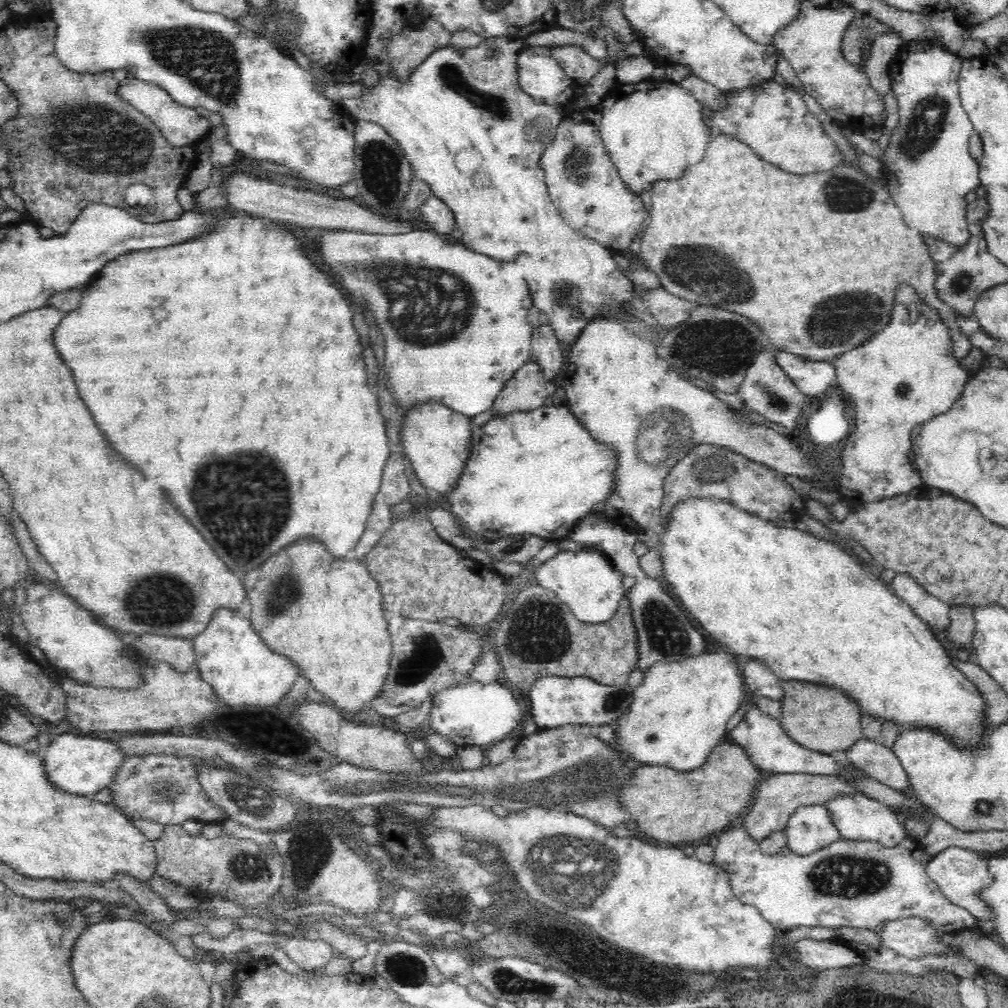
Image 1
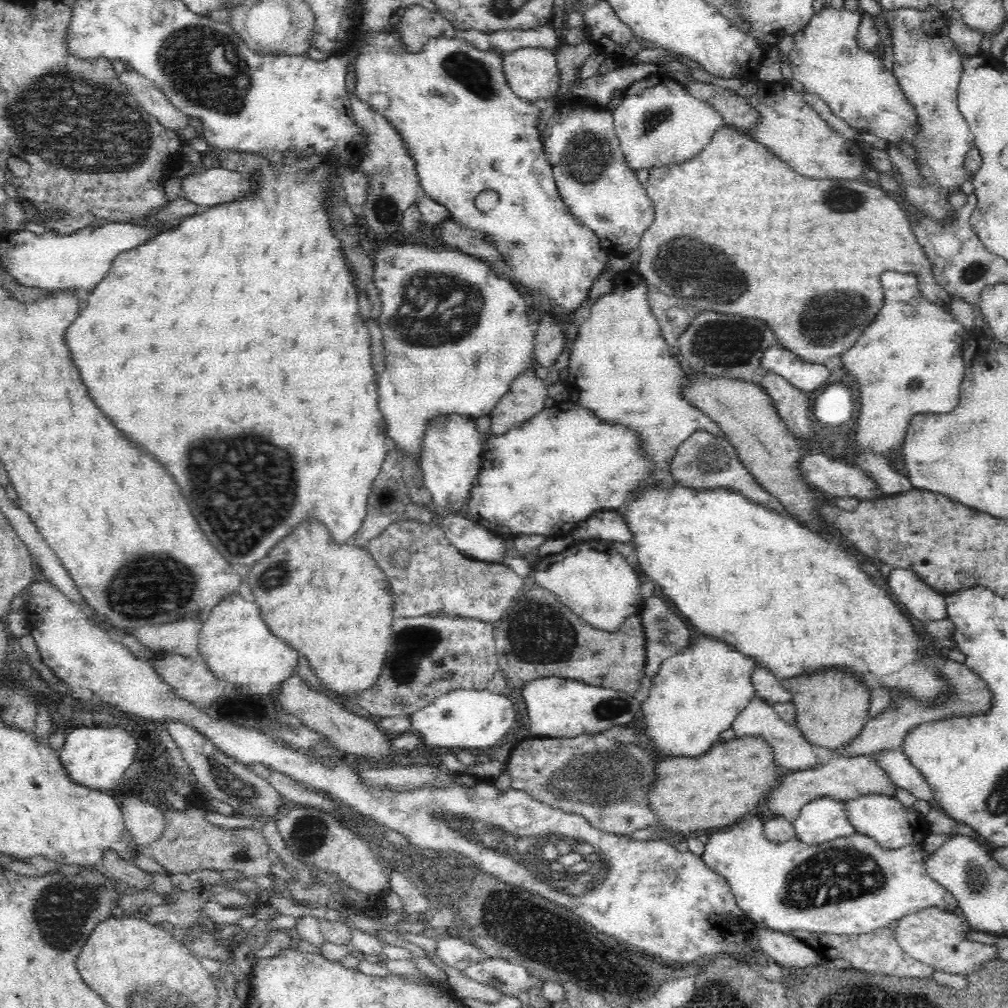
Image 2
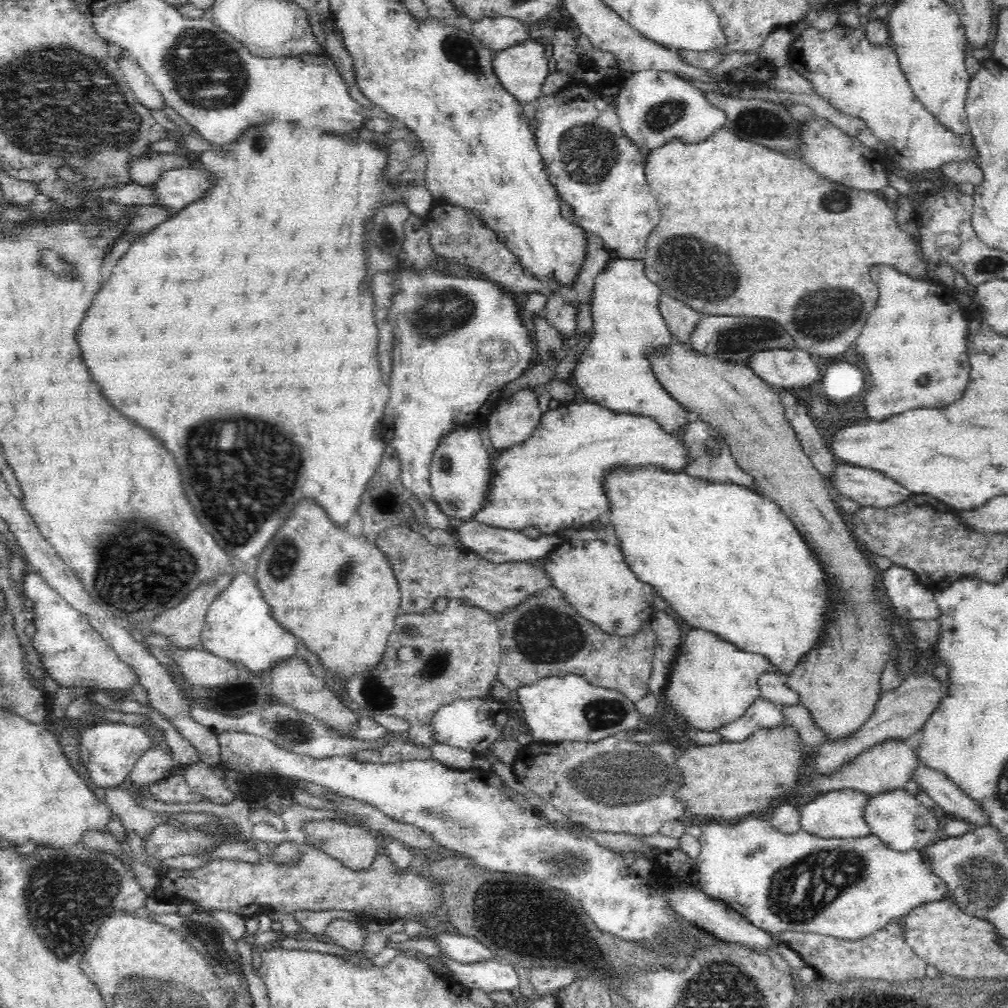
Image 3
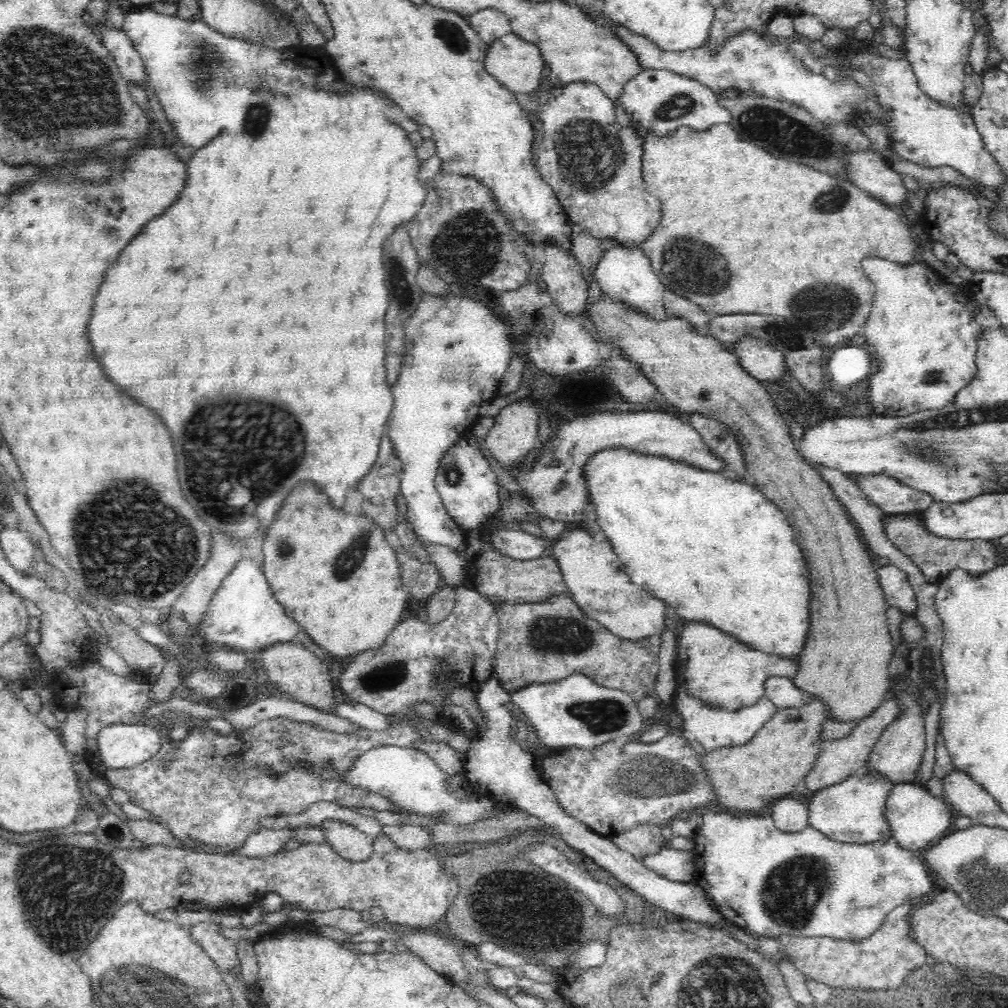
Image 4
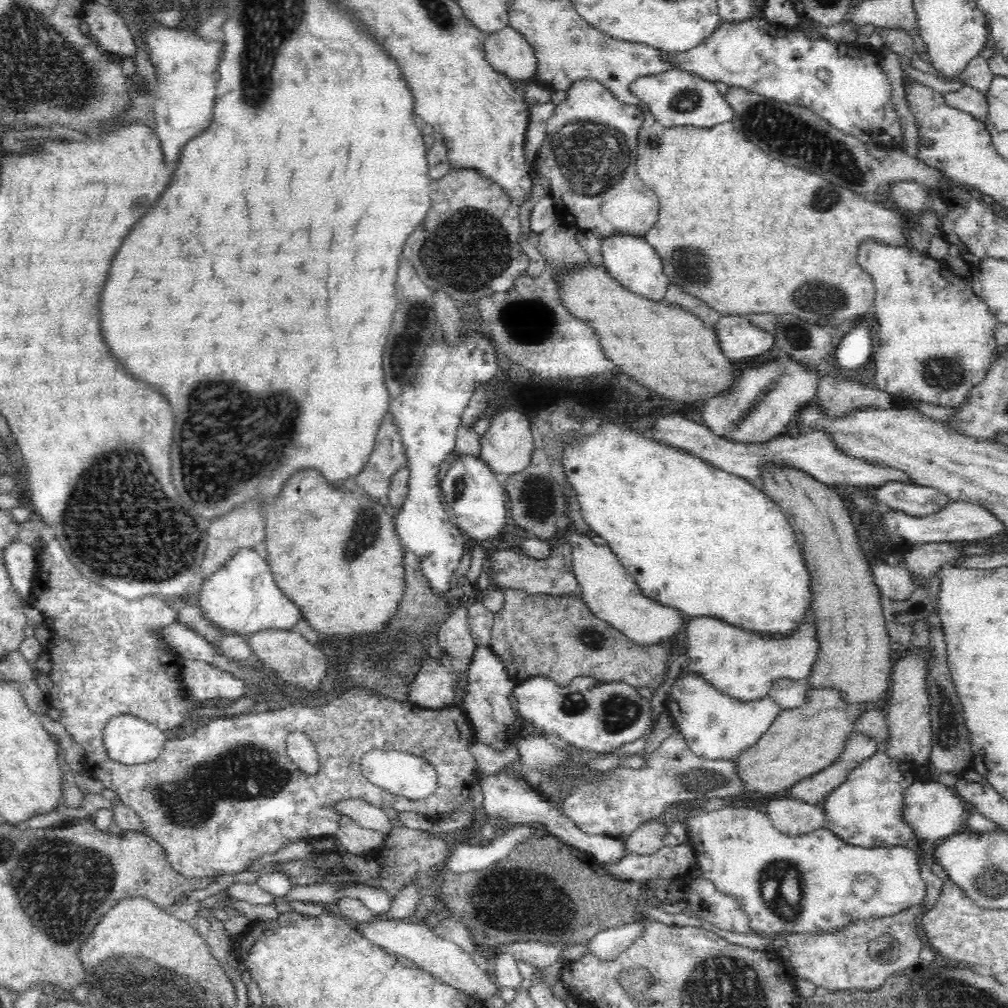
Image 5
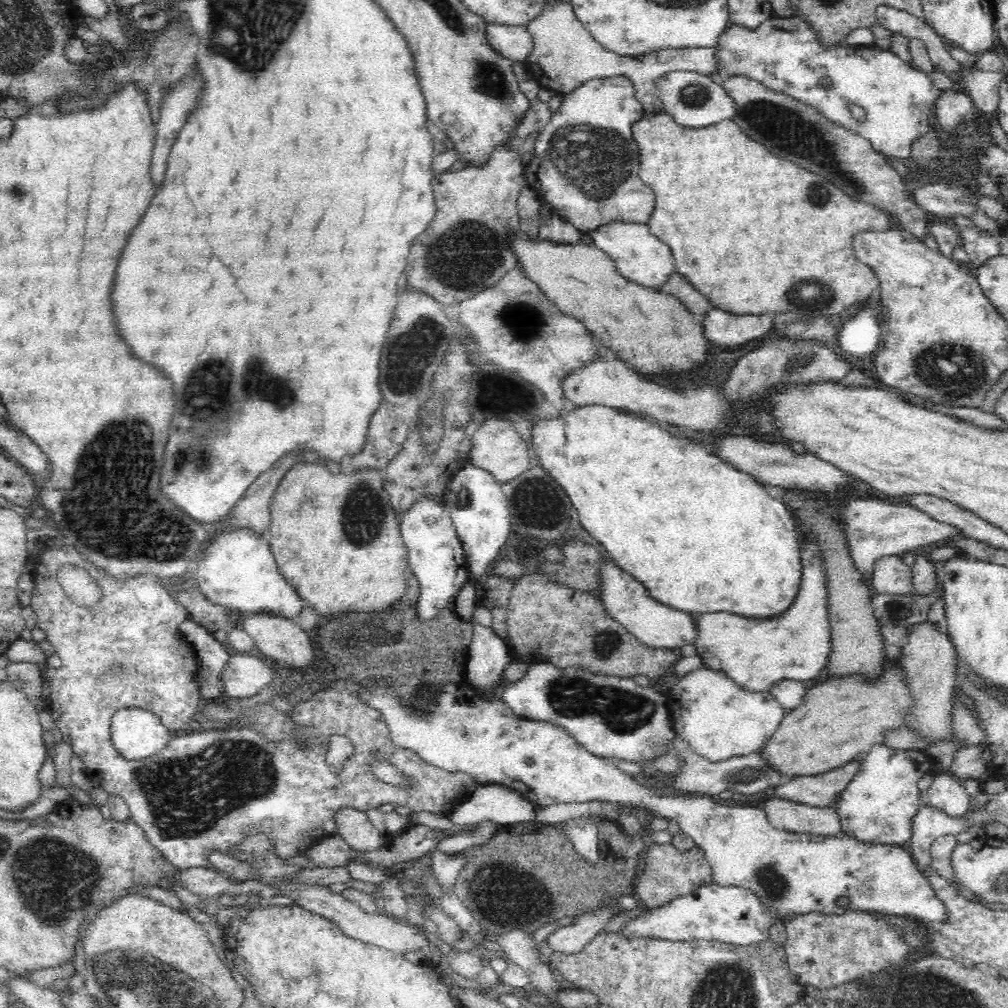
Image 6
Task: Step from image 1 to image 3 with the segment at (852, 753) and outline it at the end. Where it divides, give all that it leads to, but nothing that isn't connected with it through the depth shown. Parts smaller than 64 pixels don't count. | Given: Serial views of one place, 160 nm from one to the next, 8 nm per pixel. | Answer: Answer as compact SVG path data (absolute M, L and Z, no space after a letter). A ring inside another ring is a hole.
M919 764L914 768L911 779L916 781L918 787L926 791L935 804L946 813L972 825L990 825L989 815L976 803L976 799L966 795L960 787L956 787L956 783L950 781L944 773Z

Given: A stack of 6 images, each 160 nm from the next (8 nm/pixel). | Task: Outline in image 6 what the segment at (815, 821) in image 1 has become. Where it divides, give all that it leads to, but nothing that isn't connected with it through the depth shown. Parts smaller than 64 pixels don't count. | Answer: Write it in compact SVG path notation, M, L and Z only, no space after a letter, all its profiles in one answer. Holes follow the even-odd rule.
M883 744L872 746L863 756L860 770L836 799L842 832L863 843L902 846L912 836L912 823L920 803L918 782L939 772L928 753L917 749L898 750Z

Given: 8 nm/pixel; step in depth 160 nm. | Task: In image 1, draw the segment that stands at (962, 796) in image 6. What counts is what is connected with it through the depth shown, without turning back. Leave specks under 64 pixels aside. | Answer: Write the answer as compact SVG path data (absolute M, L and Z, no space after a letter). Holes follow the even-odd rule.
M856 792L836 796L825 804L832 823L840 831L840 838L850 840L878 841L885 847L898 846L901 840L910 839L905 825L898 822L898 816L886 804Z

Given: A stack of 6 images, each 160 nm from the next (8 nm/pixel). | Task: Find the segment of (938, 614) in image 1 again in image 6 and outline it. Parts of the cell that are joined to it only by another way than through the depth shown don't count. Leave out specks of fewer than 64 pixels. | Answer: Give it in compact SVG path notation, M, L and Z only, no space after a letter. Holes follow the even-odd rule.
M901 555L879 558L876 572L872 572L872 586L875 593L907 595L913 590L912 567L902 561Z

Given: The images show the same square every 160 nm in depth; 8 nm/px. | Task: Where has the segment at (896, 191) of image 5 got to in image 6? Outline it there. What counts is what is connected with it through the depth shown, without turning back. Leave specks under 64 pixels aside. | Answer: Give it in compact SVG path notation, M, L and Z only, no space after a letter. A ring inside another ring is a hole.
M928 184L928 186L919 187L918 190L912 192L914 201L926 213L936 216L965 216L970 219L976 213L976 208L979 208L977 194L972 194L966 186L950 186L950 184Z

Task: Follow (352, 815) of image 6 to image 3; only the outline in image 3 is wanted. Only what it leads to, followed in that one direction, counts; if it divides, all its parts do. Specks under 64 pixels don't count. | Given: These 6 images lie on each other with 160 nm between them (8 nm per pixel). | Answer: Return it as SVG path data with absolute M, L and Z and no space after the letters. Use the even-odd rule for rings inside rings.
M338 819L310 820L303 824L306 843L354 869L367 869L376 858L380 838L359 824Z

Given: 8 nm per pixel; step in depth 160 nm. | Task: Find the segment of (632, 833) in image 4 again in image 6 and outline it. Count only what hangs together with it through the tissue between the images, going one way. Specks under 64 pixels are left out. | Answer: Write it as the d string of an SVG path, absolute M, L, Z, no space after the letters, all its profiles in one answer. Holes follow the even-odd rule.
M649 842L649 848L644 854L644 870L635 878L635 892L646 908L653 909L665 905L667 902L686 896L699 886L708 886L713 882L712 867L706 860L704 851L694 845L689 851L678 851L670 842L658 844Z

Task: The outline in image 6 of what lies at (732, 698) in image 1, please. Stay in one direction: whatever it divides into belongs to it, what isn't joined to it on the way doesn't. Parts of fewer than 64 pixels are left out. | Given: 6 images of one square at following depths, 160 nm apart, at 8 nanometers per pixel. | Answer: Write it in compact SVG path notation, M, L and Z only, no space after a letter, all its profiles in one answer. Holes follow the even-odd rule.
M806 539L801 552L800 590L787 611L777 617L756 619L729 612L702 613L694 645L703 666L724 672L731 681L749 692L768 692L780 680L812 680L830 660L830 628L826 571L820 547Z

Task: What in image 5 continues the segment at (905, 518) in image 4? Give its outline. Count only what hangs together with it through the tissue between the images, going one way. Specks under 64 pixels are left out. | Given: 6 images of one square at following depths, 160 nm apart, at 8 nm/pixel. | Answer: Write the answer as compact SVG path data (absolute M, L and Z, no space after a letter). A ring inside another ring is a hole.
M928 542L914 544L904 554L904 559L912 574L929 581L944 566L955 566L955 562L965 556L953 542Z

